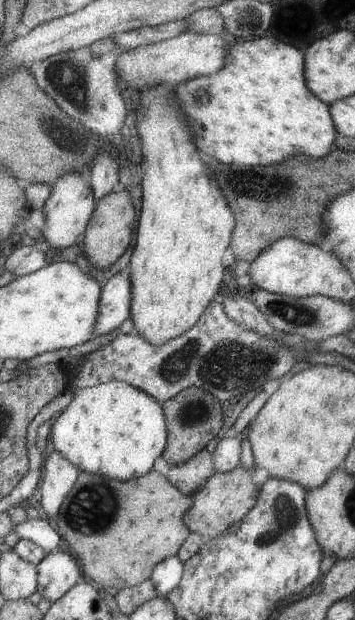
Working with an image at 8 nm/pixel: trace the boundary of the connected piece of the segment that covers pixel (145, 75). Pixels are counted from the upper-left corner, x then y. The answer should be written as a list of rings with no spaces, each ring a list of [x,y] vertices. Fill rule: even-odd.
[[[188,31],[160,43],[128,49],[117,58],[115,68],[121,79],[138,92],[163,82],[168,83],[170,87],[177,87],[186,80],[214,75],[222,70],[233,42],[235,39],[228,35],[197,34]]]

